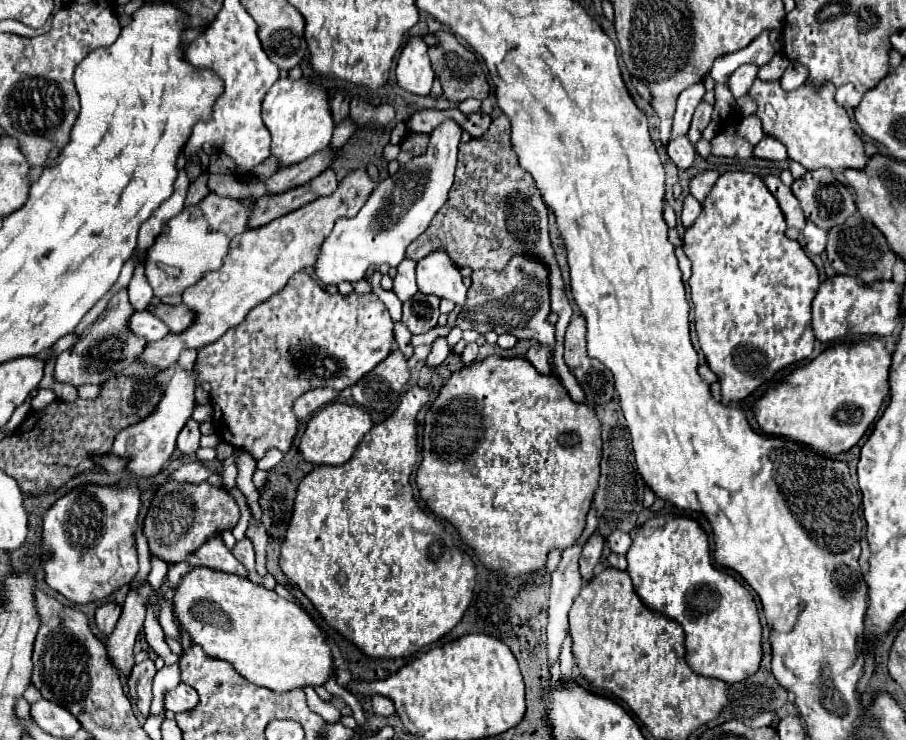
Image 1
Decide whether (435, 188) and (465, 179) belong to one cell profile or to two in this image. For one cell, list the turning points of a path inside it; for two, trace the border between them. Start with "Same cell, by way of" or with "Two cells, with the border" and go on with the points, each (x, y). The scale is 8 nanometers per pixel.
Two cells, with the border (405, 258), (410, 243), (426, 232), (436, 213), (448, 202), (449, 194), (455, 181), (457, 152), (461, 142)

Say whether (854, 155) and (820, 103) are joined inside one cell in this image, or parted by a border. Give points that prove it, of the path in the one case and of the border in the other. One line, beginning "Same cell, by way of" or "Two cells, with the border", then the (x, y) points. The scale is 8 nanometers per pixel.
Same cell, by way of (858, 149), (813, 129)

